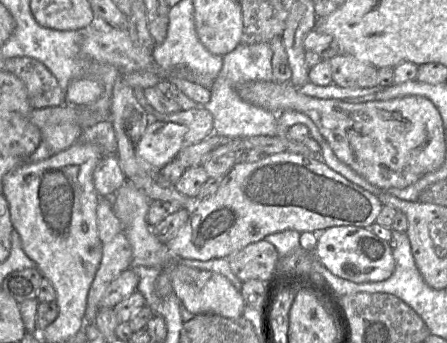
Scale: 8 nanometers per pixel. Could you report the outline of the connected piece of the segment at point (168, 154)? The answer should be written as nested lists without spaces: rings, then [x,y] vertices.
[[[151,121],[138,143],[141,161],[159,171],[175,159],[185,147],[187,127],[179,123]]]

